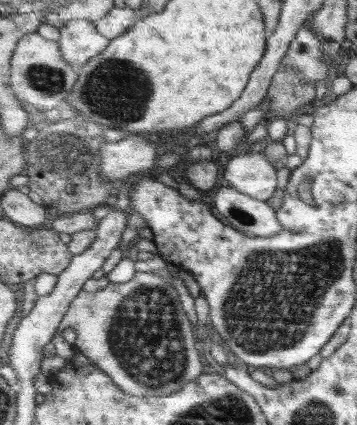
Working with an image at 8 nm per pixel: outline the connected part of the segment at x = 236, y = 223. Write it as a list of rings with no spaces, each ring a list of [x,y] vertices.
[[[221,187],[215,192],[214,208],[222,216],[222,222],[228,222],[228,226],[250,238],[272,237],[282,230],[277,211],[271,204],[232,187]]]

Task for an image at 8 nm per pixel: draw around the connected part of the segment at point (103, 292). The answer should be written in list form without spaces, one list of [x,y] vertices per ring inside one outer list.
[[[135,272],[128,282],[109,283],[96,292],[80,290],[70,304],[59,324],[59,331],[72,328],[76,332],[74,348],[80,350],[91,364],[98,366],[124,394],[160,398],[174,394],[195,381],[202,374],[202,362],[194,344],[194,334],[186,312],[180,306],[178,292],[163,276],[146,276],[146,272]]]

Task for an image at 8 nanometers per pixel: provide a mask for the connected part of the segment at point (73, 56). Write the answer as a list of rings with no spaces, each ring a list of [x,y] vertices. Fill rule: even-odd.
[[[70,20],[60,27],[58,44],[64,58],[78,70],[110,45],[111,40],[96,30],[92,21]]]

